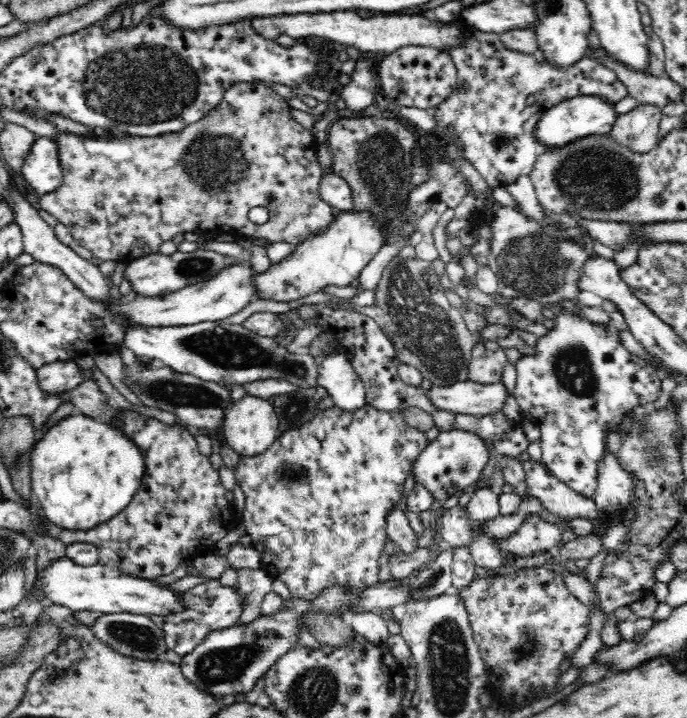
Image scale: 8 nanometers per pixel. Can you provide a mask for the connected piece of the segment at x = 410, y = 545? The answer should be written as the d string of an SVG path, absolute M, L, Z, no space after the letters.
M392 507L387 512L386 532L388 539L395 544L396 550L410 554L418 549L418 536L412 530L405 511L400 508Z

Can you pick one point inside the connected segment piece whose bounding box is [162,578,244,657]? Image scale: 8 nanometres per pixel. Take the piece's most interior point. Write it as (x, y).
(213, 606)

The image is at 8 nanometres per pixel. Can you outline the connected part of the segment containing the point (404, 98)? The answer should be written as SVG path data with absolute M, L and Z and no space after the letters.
M403 46L394 50L378 62L378 75L380 88L393 99L393 108L405 106L432 111L449 98L458 82L458 71L450 55L432 46Z

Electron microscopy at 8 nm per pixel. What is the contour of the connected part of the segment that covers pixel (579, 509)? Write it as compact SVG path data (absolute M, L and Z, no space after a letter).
M533 459L522 464L528 493L538 498L554 515L572 519L587 518L591 521L598 517L599 510L593 499L586 498L566 486L549 472L546 465Z

